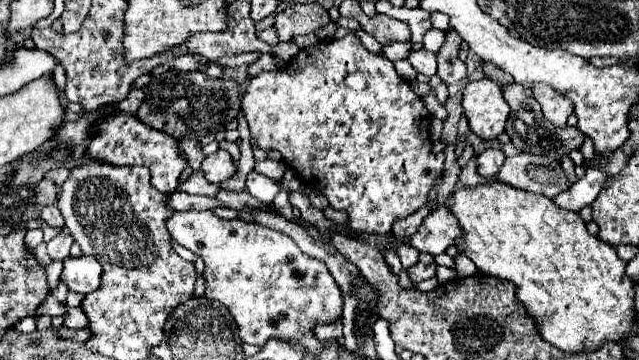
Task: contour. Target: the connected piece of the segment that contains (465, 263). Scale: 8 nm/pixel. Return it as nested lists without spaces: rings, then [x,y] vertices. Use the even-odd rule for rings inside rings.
[[[459,252],[455,256],[455,270],[457,270],[459,276],[471,276],[471,274],[477,272],[477,266],[463,252]]]

